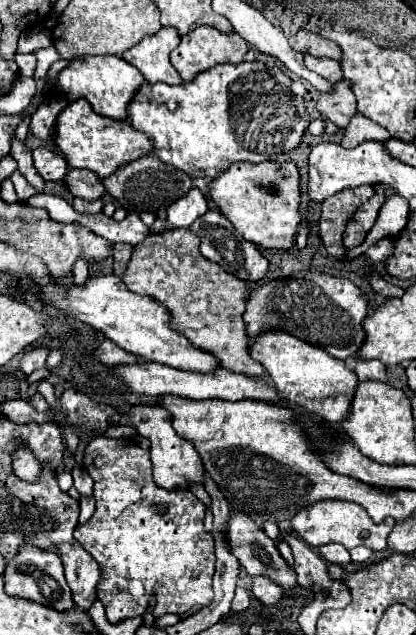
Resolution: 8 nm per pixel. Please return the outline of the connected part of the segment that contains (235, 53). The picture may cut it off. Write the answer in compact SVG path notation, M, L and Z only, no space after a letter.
M201 25L201 27L197 27L191 33L181 37L179 47L171 53L171 63L179 71L183 81L191 81L197 73L201 73L201 71L205 71L209 67L215 67L219 63L241 63L245 59L247 51L249 51L247 41L243 37L239 37L235 31L221 33L215 27Z

